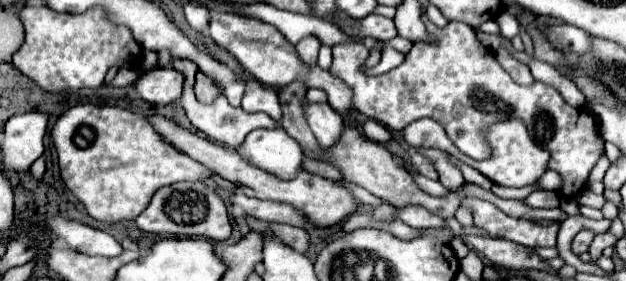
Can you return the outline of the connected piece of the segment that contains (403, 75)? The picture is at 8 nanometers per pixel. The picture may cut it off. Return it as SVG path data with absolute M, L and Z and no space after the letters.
M426 19L426 31L432 41L416 41L402 65L376 77L368 77L362 71L362 63L368 59L366 47L358 43L334 45L330 73L354 91L354 105L362 115L382 123L390 131L402 131L410 121L430 117L444 125L452 143L472 159L486 159L490 153L486 141L480 137L480 129L508 117L520 117L532 141L550 151L548 167L564 179L558 193L564 199L574 199L584 189L590 169L604 153L596 117L588 109L568 105L554 87L542 81L518 85L502 69L494 53L476 39L470 25L450 21L444 29L438 29Z

